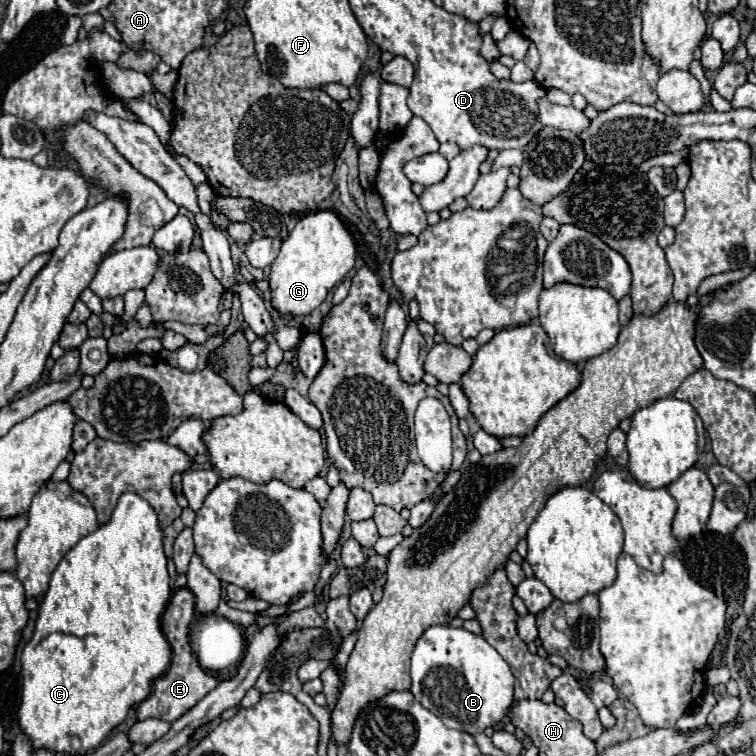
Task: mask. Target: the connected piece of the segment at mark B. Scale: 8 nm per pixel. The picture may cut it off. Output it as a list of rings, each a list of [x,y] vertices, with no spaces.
[[[431,626],[429,630],[425,630],[425,634],[417,640],[411,656],[411,678],[413,678],[411,692],[415,700],[429,712],[439,716],[443,724],[451,730],[479,734],[485,728],[501,722],[513,704],[513,674],[509,664],[483,636],[475,636],[463,628]]]

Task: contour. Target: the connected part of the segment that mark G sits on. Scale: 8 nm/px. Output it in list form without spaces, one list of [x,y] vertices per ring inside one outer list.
[[[321,210],[303,216],[283,240],[281,252],[271,264],[271,306],[281,316],[305,316],[313,312],[325,300],[327,292],[343,282],[343,278],[353,270],[355,258],[355,240],[335,212]]]

